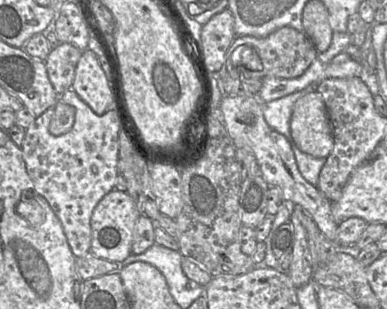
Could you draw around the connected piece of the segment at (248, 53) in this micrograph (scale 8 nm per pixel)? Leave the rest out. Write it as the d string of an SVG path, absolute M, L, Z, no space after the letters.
M281 27L265 37L236 36L226 53L222 68L226 68L228 75L235 79L265 76L290 79L301 76L317 56L318 51L303 31Z

